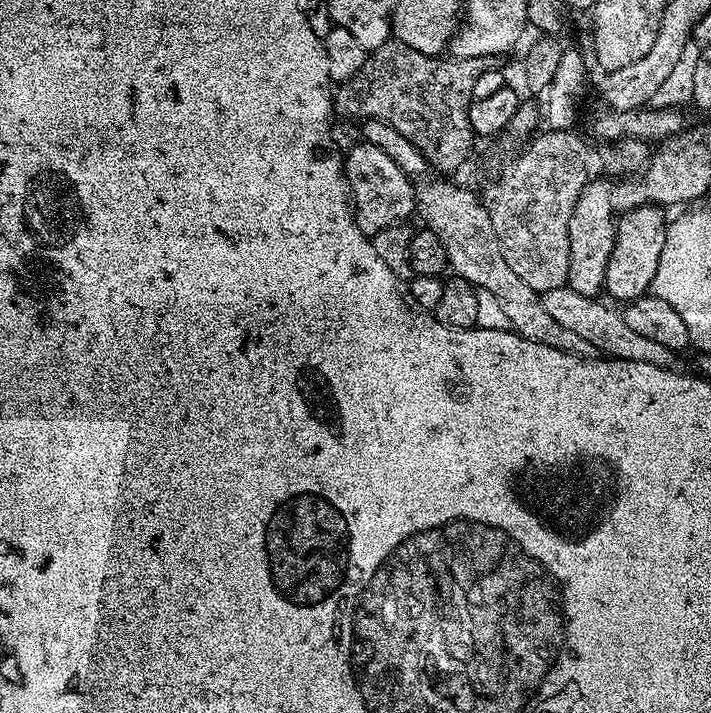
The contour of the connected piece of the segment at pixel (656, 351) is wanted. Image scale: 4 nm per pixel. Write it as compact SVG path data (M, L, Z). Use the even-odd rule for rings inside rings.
M567 285L558 289L546 291L541 295L541 304L554 322L586 338L591 345L596 346L600 354L614 360L629 360L630 362L646 362L650 366L665 368L671 372L681 371L677 353L666 346L658 346L651 338L636 333L631 326L626 326L623 311L607 308L603 299L594 296L583 296Z

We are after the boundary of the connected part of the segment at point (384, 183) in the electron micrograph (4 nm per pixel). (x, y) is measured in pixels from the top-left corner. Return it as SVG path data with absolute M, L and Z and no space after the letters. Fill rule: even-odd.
M358 142L346 153L343 161L344 173L352 191L352 203L356 213L356 221L364 231L365 236L371 238L390 226L403 224L409 219L408 215L413 215L416 212L416 190L413 181L387 154L382 154L382 150L378 150L378 146Z

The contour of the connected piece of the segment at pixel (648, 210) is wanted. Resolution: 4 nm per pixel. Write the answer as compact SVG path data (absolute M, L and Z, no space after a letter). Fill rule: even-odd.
M643 204L629 212L619 213L616 221L616 237L614 250L610 250L610 262L606 262L606 282L604 292L612 295L619 302L637 300L651 289L654 274L658 274L658 258L662 258L662 246L666 246L669 217L664 217L665 209L659 204Z

